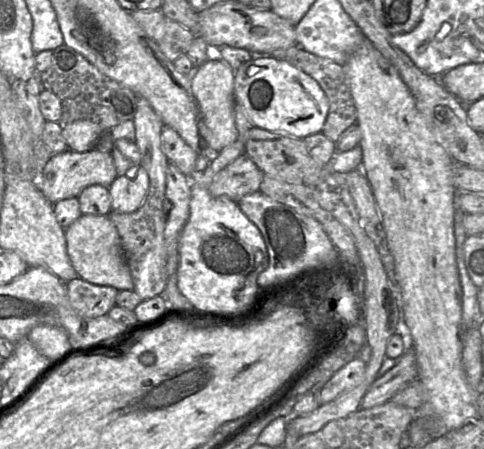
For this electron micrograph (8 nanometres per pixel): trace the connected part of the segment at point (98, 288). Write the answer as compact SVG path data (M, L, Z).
M79 277L66 283L71 306L84 318L107 315L116 304L118 290L110 286L89 283Z

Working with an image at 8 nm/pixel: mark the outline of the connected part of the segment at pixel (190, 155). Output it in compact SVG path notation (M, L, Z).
M165 126L161 134L162 150L169 162L190 179L195 175L195 163L199 154L193 150L176 130Z

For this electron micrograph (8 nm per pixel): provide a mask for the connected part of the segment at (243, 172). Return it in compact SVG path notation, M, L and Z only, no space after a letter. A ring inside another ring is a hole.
M244 153L213 178L209 192L214 197L226 196L238 202L245 195L259 191L262 176L263 173Z

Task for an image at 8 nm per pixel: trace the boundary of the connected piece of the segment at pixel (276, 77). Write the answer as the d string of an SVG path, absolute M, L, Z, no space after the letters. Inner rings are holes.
M254 55L252 60L241 65L235 71L234 94L236 102L244 109L254 127L287 134L298 139L322 132L328 116L329 101L319 83L290 63L271 55Z

